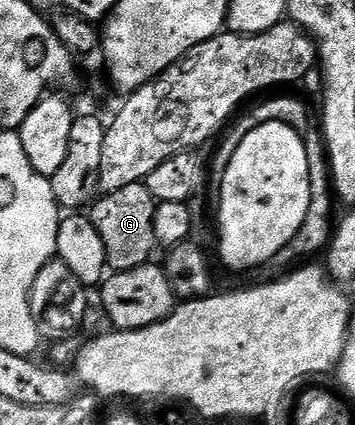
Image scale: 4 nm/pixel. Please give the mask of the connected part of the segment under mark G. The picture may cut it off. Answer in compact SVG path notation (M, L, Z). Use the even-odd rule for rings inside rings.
M141 183L103 194L91 206L90 216L98 235L102 235L102 247L106 247L109 270L117 273L130 271L153 260L152 252L158 249L158 242L154 235L154 215L157 204L154 195L150 195L147 184Z

